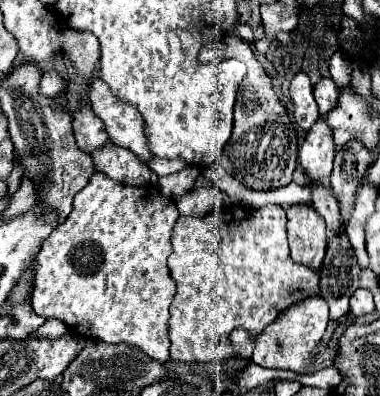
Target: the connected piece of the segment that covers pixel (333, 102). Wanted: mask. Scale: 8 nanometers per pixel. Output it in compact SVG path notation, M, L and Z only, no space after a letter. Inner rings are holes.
M325 76L315 84L315 100L319 104L319 112L327 114L329 110L333 110L337 106L337 98L339 98L339 90L335 86L335 82Z

